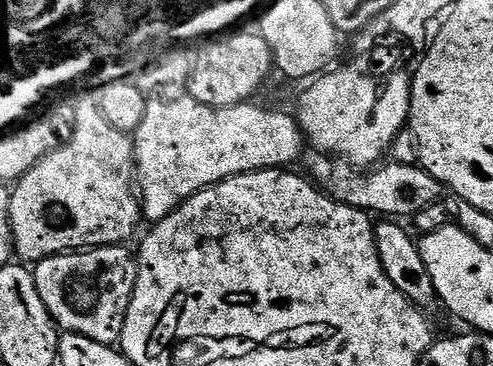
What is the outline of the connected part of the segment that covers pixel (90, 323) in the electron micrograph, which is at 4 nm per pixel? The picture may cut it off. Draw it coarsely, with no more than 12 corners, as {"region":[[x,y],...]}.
{"region":[[127,246],[33,268],[63,332],[123,338],[139,265]]}

